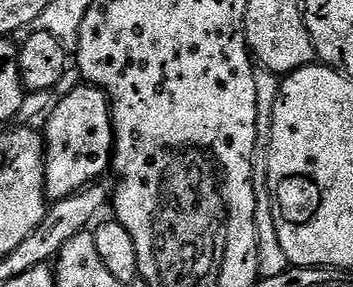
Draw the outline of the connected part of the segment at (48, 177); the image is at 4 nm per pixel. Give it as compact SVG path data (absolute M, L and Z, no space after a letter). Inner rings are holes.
M86 82L80 83L80 88L67 92L59 101L54 101L47 125L41 128L41 147L43 153L43 190L48 201L64 200L83 191L84 188L96 183L103 171L110 169L113 164L115 151L115 131L111 121L111 101L99 88Z

